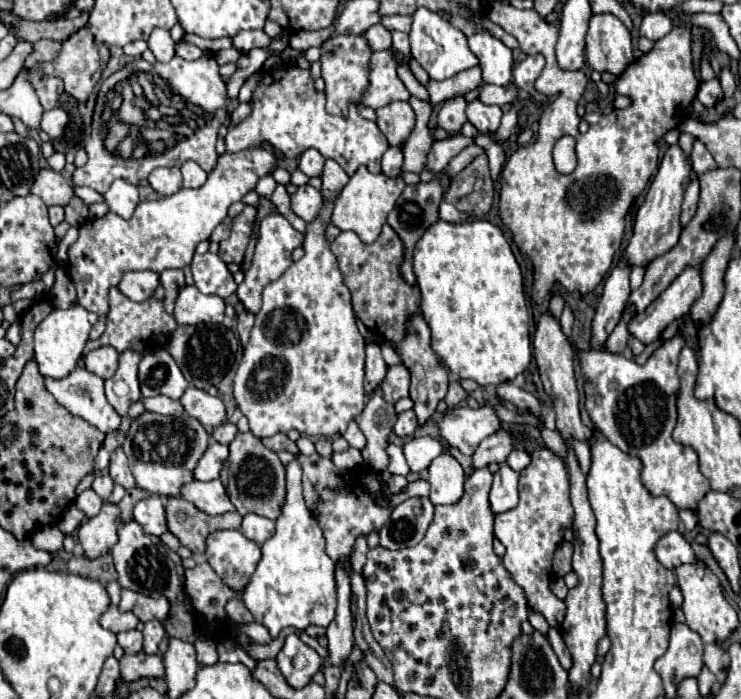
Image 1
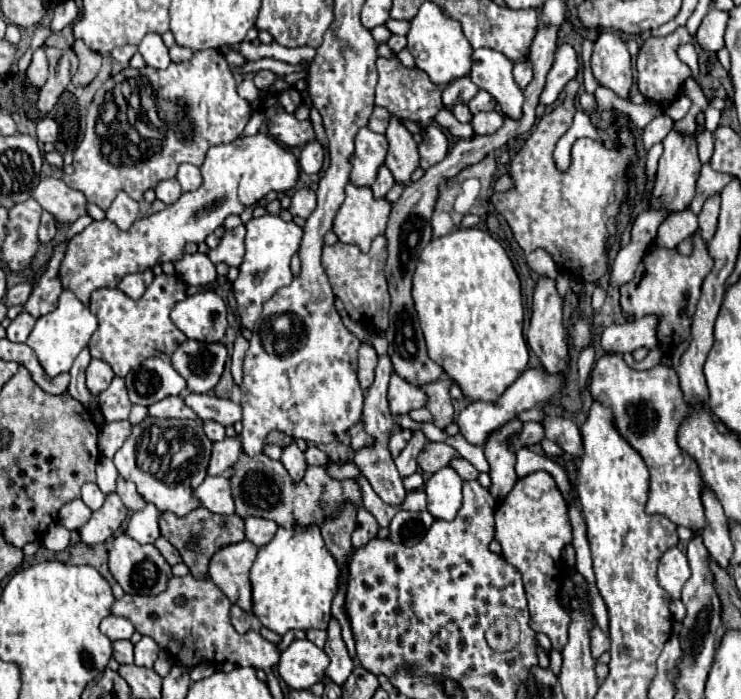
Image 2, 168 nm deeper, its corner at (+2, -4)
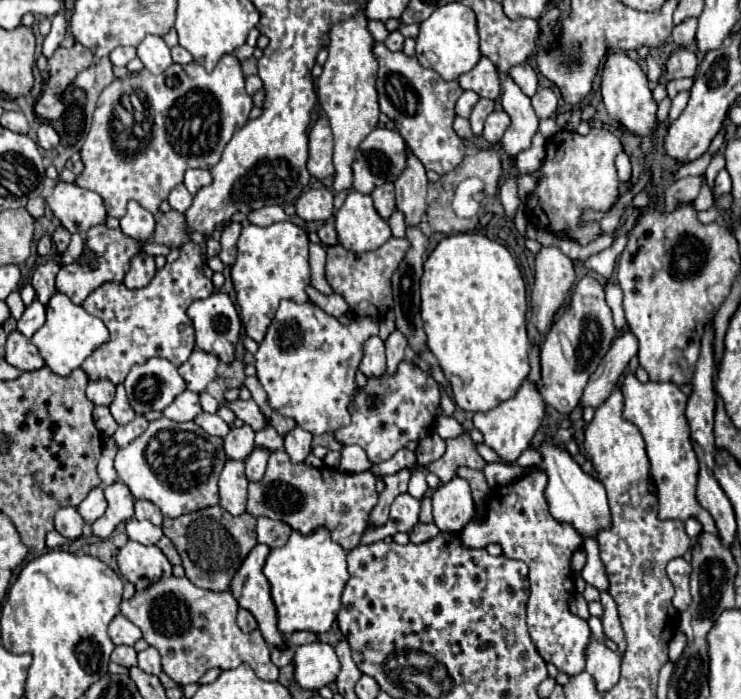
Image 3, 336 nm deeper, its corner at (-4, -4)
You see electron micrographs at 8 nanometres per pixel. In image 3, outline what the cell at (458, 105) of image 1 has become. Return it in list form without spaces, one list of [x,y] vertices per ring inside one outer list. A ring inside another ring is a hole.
[[[481,57],[479,63],[471,71],[463,73],[457,81],[463,89],[473,89],[479,97],[497,99],[501,93],[499,75],[495,71],[495,65],[487,57]]]

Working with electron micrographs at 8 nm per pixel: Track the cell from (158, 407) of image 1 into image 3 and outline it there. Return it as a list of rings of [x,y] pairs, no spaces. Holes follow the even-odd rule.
[[[183,391],[169,407],[163,409],[163,415],[173,421],[193,421],[201,411],[199,395],[193,391]]]

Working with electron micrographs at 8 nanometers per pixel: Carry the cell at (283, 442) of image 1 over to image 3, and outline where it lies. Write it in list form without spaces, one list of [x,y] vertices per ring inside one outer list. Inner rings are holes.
[[[277,411],[273,413],[273,417],[271,417],[271,425],[277,429],[277,433],[279,435],[287,435],[293,427],[295,427],[295,423],[293,423],[293,419],[285,419],[285,417],[281,417],[281,415],[277,415]]]

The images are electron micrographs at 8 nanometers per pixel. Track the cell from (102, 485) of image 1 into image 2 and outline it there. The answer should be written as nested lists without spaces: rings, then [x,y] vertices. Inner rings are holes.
[[[85,483],[83,487],[81,487],[81,499],[83,499],[83,503],[89,507],[89,509],[99,509],[101,505],[103,505],[103,501],[105,501],[105,493],[101,493],[101,489],[97,487],[97,483]]]

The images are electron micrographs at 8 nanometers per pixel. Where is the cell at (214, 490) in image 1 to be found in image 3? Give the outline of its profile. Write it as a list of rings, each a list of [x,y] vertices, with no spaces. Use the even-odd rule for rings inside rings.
[[[227,461],[219,477],[219,505],[231,515],[245,513],[245,491],[247,491],[245,463]]]

